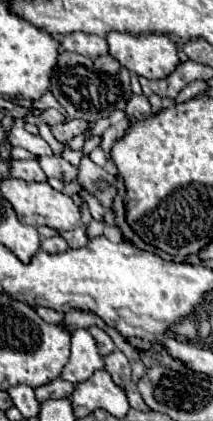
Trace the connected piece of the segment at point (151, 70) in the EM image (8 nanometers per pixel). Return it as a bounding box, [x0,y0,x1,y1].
[107,32,177,80]

